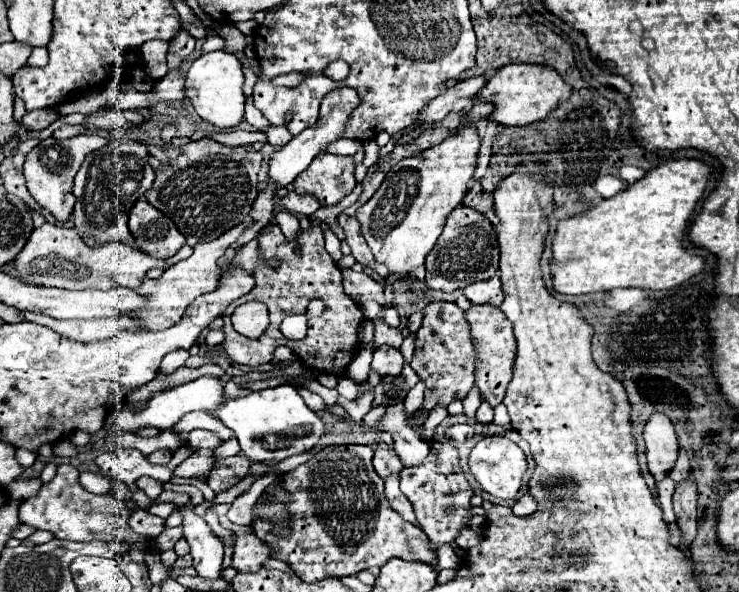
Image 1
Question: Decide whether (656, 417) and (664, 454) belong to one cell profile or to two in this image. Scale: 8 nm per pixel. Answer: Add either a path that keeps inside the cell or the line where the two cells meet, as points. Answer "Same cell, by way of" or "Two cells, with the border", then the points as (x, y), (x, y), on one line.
Same cell, by way of (659, 436)

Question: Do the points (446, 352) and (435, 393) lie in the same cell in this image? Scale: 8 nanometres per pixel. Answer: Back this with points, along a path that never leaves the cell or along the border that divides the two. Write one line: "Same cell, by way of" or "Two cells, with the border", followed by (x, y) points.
Same cell, by way of (455, 383), (446, 392)

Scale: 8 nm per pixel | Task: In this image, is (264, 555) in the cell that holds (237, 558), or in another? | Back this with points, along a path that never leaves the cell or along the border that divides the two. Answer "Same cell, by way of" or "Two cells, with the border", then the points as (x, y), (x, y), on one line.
Same cell, by way of (238, 561)

